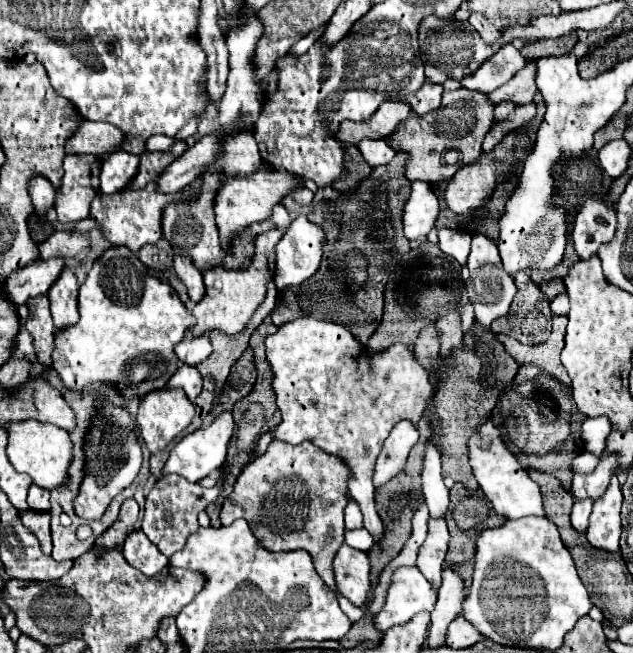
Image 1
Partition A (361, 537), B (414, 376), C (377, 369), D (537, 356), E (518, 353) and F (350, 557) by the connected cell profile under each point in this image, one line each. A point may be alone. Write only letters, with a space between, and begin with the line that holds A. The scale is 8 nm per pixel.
A
B C
D E
F

